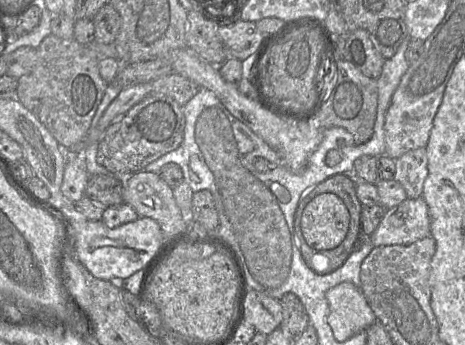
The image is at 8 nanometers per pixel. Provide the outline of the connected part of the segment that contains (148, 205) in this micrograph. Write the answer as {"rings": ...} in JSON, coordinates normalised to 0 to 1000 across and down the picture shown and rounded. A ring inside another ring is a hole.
{"rings":[[[301,496],[265,525],[265,588],[280,594],[299,629],[331,635],[353,690],[396,664],[413,643],[396,635],[361,539],[340,501]]]}

